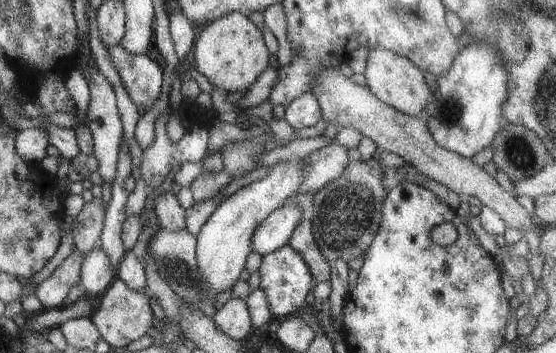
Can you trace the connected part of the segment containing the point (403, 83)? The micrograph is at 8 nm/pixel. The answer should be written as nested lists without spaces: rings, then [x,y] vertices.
[[[382,48],[369,50],[363,74],[367,78],[368,91],[374,97],[405,114],[421,116],[424,107],[432,97],[432,89],[426,83],[422,70],[418,69],[407,57],[393,51]]]

